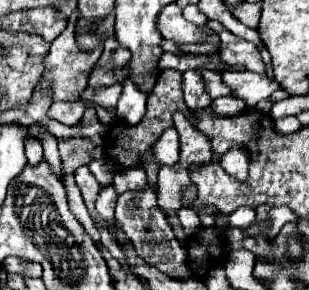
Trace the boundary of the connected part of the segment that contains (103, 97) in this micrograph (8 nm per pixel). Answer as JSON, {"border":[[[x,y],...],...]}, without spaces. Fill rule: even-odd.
{"border":[[[113,85],[113,87],[103,87],[103,89],[85,89],[83,91],[83,99],[91,99],[97,101],[97,105],[105,107],[105,109],[115,109],[117,101],[121,97],[121,85]]]}

